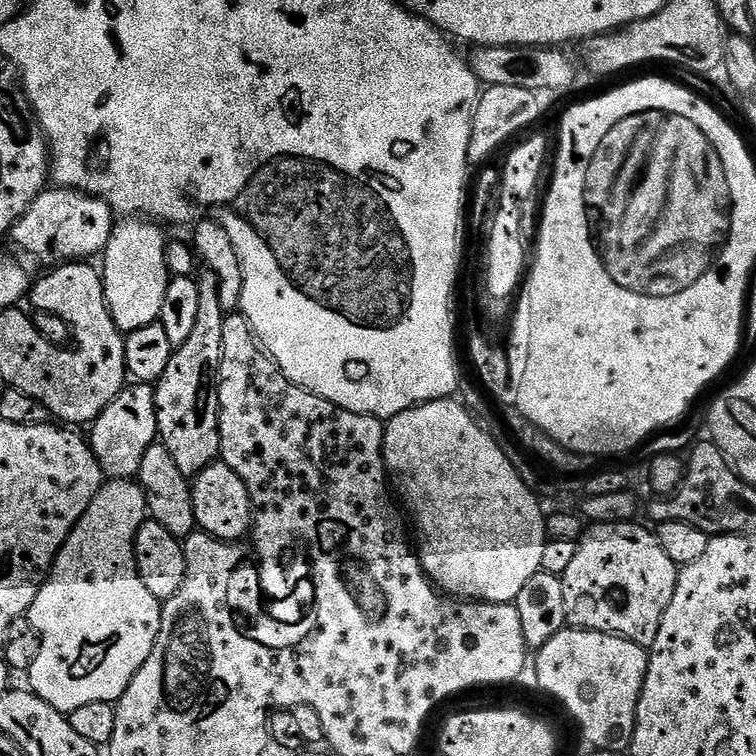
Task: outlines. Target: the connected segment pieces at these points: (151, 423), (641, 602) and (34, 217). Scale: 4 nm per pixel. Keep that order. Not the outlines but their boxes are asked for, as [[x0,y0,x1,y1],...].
[[90,383,157,480],[560,522,679,649],[13,187,114,270]]

